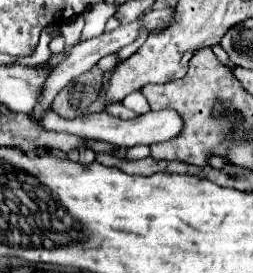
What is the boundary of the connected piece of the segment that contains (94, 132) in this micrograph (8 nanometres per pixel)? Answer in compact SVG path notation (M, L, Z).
M48 109L48 111L42 113L40 119L36 119L36 123L40 127L44 127L46 131L64 131L64 133L78 135L82 139L100 139L100 141L108 141L108 143L114 143L114 145L120 145L120 147L132 147L132 145L138 145L138 143L152 145L152 143L158 143L158 141L168 141L168 139L176 137L182 129L182 119L172 109L148 111L146 115L140 115L132 121L122 121L122 119L110 117L106 113L88 113L86 119L62 119L52 109Z

